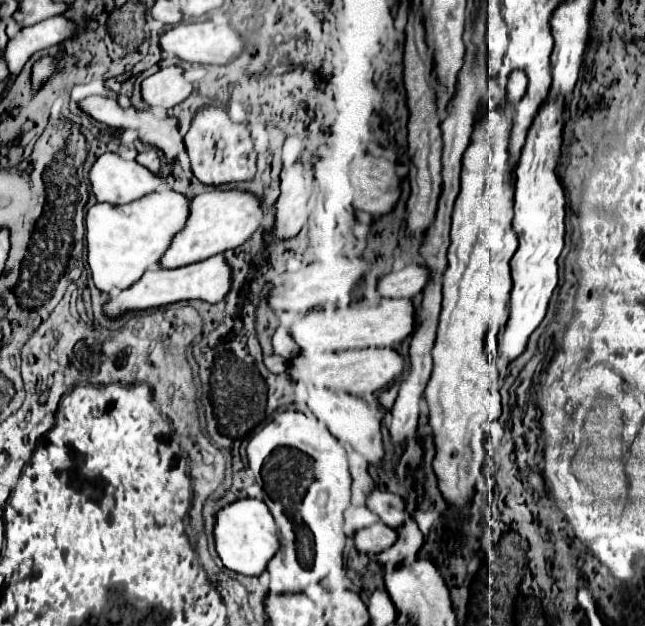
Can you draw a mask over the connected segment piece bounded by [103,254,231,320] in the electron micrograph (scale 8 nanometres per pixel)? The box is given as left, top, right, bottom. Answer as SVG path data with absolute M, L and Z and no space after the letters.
M221 254L207 258L203 262L195 262L195 264L183 266L183 268L175 268L175 270L155 268L155 270L145 272L145 276L141 276L141 280L137 280L137 284L133 284L131 288L125 288L125 292L119 292L115 296L111 294L109 300L103 304L103 314L111 320L117 320L119 316L127 314L127 312L159 308L159 306L167 306L167 304L173 304L173 302L195 300L195 298L213 304L213 302L225 300L229 286L231 286L231 268L223 260Z

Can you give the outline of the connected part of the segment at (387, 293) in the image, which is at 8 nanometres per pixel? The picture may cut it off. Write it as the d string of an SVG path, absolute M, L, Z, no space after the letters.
M407 264L401 270L393 270L377 280L377 292L383 298L413 298L423 290L427 280L427 268L417 264Z

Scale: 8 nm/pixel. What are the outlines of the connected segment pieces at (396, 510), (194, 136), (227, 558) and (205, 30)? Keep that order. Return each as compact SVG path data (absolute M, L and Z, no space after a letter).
M373 490L365 496L365 506L375 512L379 516L379 520L391 528L399 528L401 522L405 522L407 518L407 510L403 504L403 498L391 492L383 492L383 490Z
M209 104L201 108L185 136L187 154L191 160L193 174L209 186L249 182L255 176L255 148L247 124L233 124L223 106Z
M241 498L223 506L215 514L213 536L215 536L215 550L223 566L247 576L257 576L265 572L267 562L275 556L279 548L279 534L277 534L275 520L269 508L261 500L255 500L255 498Z
M211 20L193 22L193 24L179 24L163 34L159 34L159 48L163 54L173 54L185 62L197 64L227 64L229 60L237 58L245 46L245 40L227 24L215 24Z

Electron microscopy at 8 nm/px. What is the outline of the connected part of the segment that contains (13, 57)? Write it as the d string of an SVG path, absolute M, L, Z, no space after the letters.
M53 16L47 20L41 20L33 26L25 26L21 34L13 40L9 40L5 48L5 60L11 72L11 78L15 80L21 72L23 64L31 58L31 54L51 48L75 34L75 24L67 20L65 16Z

